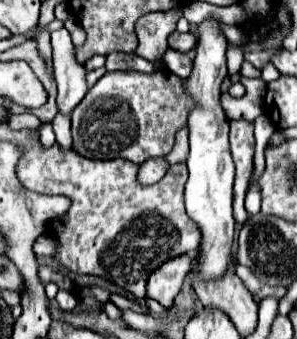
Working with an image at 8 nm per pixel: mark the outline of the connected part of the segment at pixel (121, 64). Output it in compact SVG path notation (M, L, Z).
M111 52L107 54L107 64L105 68L111 70L139 70L139 72L153 72L155 66L153 62L137 56L137 54L127 54L127 52Z

